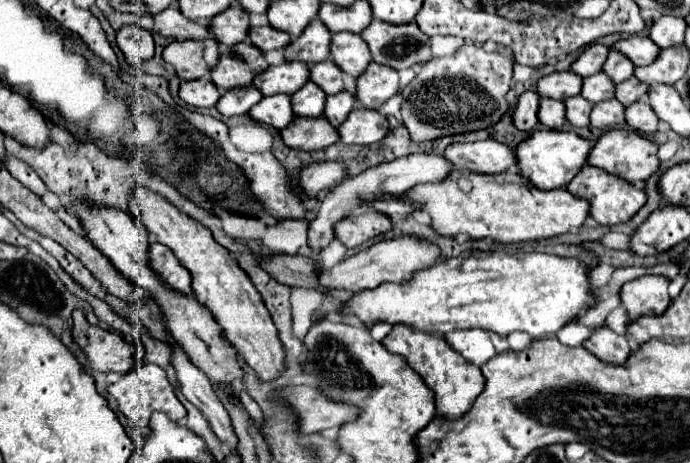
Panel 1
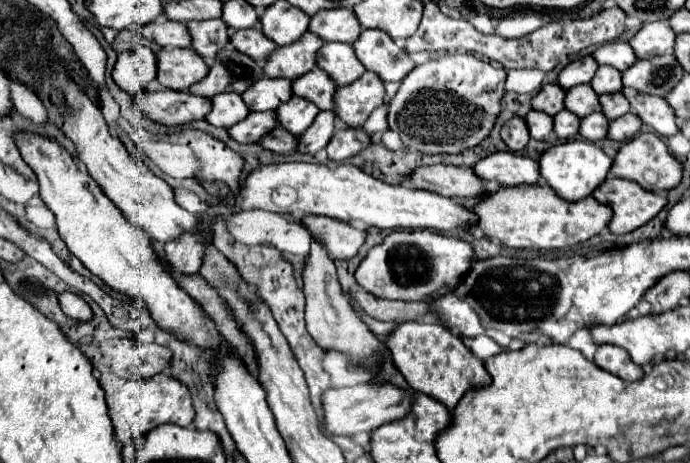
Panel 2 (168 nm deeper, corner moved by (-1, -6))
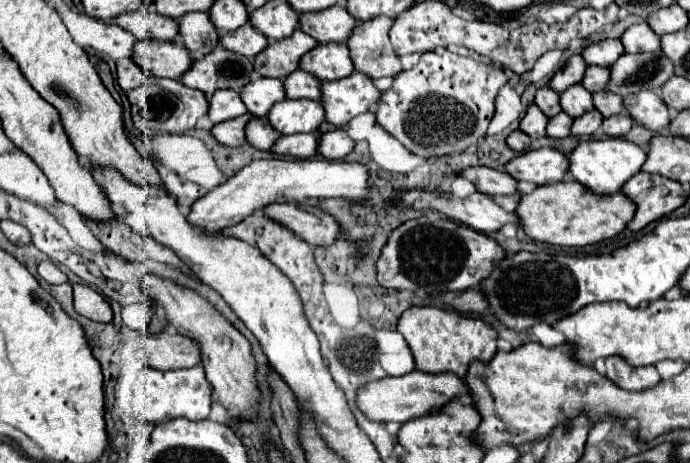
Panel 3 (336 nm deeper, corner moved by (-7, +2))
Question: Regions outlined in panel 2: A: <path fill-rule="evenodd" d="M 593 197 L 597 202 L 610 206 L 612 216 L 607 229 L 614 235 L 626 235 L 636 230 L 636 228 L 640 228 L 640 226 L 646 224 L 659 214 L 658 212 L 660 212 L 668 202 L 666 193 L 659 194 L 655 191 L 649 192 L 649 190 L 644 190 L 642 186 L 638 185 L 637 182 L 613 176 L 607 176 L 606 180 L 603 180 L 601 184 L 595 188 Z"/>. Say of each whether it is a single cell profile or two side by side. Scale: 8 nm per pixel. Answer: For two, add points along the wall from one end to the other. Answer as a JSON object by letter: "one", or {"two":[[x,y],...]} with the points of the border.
{"A":"one"}

